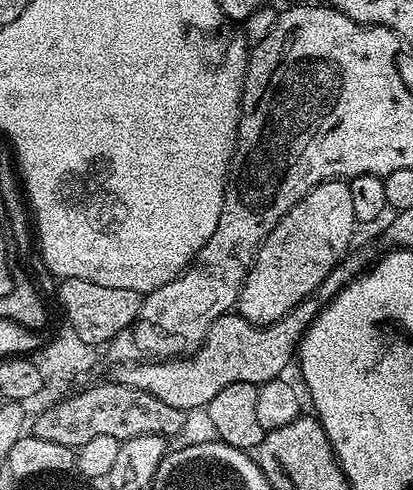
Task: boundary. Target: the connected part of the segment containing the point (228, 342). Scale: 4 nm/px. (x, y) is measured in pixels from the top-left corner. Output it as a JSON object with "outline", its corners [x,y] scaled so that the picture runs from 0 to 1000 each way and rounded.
{"outline":[[[855,510],[833,522],[809,549],[799,549],[792,565],[775,576],[770,590],[751,598],[692,647],[668,659],[649,659],[627,667],[620,659],[596,655],[579,639],[533,643],[528,655],[504,673],[477,716],[431,733],[383,733],[375,737],[332,737],[283,747],[278,780],[322,788],[324,794],[351,796],[370,810],[383,810],[395,824],[416,827],[448,843],[465,843],[501,833],[508,818],[528,804],[528,794],[547,794],[547,786],[569,782],[634,784],[656,773],[676,773],[690,763],[697,747],[709,747],[722,724],[722,710],[741,671],[770,647],[770,639],[806,606],[864,561],[893,543],[877,514]]]}

